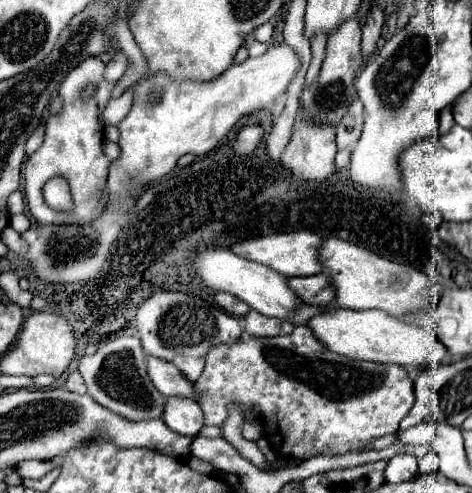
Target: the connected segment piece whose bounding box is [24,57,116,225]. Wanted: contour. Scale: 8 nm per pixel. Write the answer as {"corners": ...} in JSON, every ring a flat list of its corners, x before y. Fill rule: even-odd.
{"corners":[[88,57,84,59,78,67,74,67,66,79,62,81,60,85,60,91,58,91,58,97,62,101,62,109,54,115,50,115,46,119,46,125,44,125,44,141,40,148,28,157,26,161,26,167,24,167,24,191,26,191,26,199,28,199,28,207,30,207,30,213,34,215,34,219,40,223,40,225,52,225,52,223,90,223,92,219,96,219,100,215,100,211,104,209,104,185,106,185,106,177,108,177,108,167,110,167,110,161,104,157,102,153,102,139,104,139,104,123,102,112,106,103,110,101,110,95,112,95,112,89,116,87,116,83,110,83,104,79,104,61,100,57],[86,85,98,85,98,93,90,99,90,101,82,101,80,99,80,93],[52,177,64,177,70,185,70,193,72,193,72,203,74,203,74,209,64,213,64,211,54,211,46,205,44,197,42,197,42,187,48,179]]}

